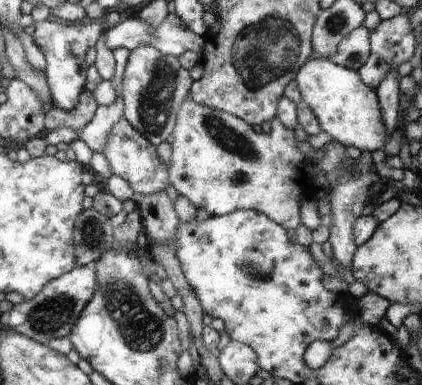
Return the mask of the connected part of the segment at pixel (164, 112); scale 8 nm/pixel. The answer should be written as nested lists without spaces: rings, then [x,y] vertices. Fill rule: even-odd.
[[[141,44],[131,51],[129,55],[123,77],[122,97],[125,102],[124,117],[127,122],[143,135],[153,146],[159,146],[161,142],[166,141],[173,132],[175,126],[175,114],[181,106],[181,102],[187,98],[193,80],[189,75],[189,70],[185,70],[177,57],[161,54],[157,48]]]

